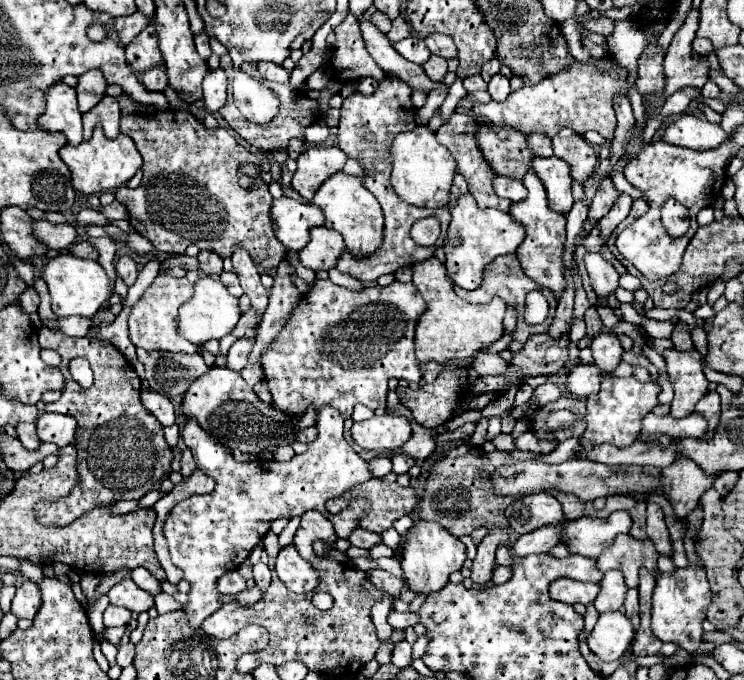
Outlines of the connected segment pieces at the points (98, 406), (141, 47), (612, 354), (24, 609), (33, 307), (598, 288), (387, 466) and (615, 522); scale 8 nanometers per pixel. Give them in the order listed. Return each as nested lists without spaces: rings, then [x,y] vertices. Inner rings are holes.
[[[102,312],[96,316],[94,328],[84,338],[70,338],[44,326],[38,330],[40,346],[52,348],[62,356],[58,368],[64,376],[68,376],[68,362],[76,356],[86,358],[94,370],[94,384],[88,390],[68,378],[62,398],[54,404],[46,404],[46,412],[68,414],[78,422],[76,468],[80,482],[64,500],[36,504],[36,520],[40,520],[40,524],[68,526],[92,508],[120,500],[138,500],[156,490],[172,472],[172,448],[164,440],[164,428],[160,422],[140,402],[138,374],[132,364],[128,364],[128,360],[112,348],[112,344],[100,344],[100,340],[96,340],[96,332],[102,324],[100,316]]]
[[[150,24],[146,30],[142,30],[126,46],[126,60],[136,72],[146,72],[150,68],[164,64],[164,60],[160,56],[158,36],[156,36],[156,30],[154,30],[154,24]]]
[[[600,332],[592,340],[590,348],[592,348],[592,354],[594,354],[596,366],[606,370],[606,372],[612,372],[620,364],[620,358],[622,358],[622,352],[624,352],[618,336],[612,334],[612,332]]]
[[[26,580],[26,582],[18,588],[18,592],[16,592],[14,600],[12,600],[12,614],[14,614],[16,618],[34,620],[36,612],[40,610],[40,604],[42,604],[42,594],[40,594],[38,586],[36,586],[34,582]]]
[[[26,288],[26,290],[22,292],[22,296],[20,296],[18,302],[20,302],[20,306],[22,306],[22,310],[24,310],[26,314],[32,314],[32,312],[38,310],[40,298],[38,298],[38,294],[36,294],[34,288]]]
[[[592,252],[586,254],[584,262],[586,262],[586,270],[594,292],[600,298],[610,296],[618,288],[618,272],[614,270],[614,266],[608,264],[600,254],[592,254]]]
[[[374,458],[374,460],[368,462],[368,468],[374,476],[380,478],[380,476],[386,476],[392,470],[392,462],[390,462],[390,458]]]
[[[624,510],[612,512],[606,520],[584,516],[574,522],[564,522],[564,536],[560,542],[566,544],[570,554],[598,558],[604,548],[608,548],[618,534],[628,532],[630,526],[632,520]]]

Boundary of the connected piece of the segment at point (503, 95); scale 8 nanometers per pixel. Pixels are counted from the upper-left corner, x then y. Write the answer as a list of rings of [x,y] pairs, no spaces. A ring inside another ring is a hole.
[[[502,74],[492,76],[492,80],[488,84],[488,92],[490,92],[492,100],[496,100],[496,102],[498,100],[506,100],[508,94],[510,94],[510,82],[508,82],[508,78],[504,78]]]

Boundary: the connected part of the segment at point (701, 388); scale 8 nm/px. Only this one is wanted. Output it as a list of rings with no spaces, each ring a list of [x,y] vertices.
[[[674,348],[664,352],[668,364],[668,378],[674,388],[670,414],[684,418],[694,412],[696,402],[708,392],[708,380],[702,370],[702,356],[698,350],[678,352]]]

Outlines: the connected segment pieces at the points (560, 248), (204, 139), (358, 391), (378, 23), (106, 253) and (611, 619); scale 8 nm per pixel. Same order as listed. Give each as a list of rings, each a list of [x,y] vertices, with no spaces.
[[[532,170],[524,176],[522,182],[528,188],[528,198],[512,204],[512,208],[510,208],[510,214],[514,216],[514,220],[526,228],[526,238],[520,244],[516,256],[528,278],[532,278],[536,284],[548,288],[550,292],[554,292],[556,298],[560,298],[560,292],[564,292],[564,260],[562,258],[564,258],[566,218],[548,208],[544,184],[538,180],[538,176]]]
[[[152,110],[152,112],[132,112],[124,114],[120,122],[120,132],[128,134],[138,152],[144,158],[142,164],[142,182],[138,188],[122,186],[116,190],[116,200],[122,202],[128,208],[130,224],[132,228],[148,238],[158,252],[168,254],[184,254],[184,250],[190,244],[196,244],[200,250],[216,252],[220,258],[232,256],[236,248],[248,250],[252,260],[262,266],[264,270],[276,268],[280,264],[280,258],[284,256],[284,246],[274,236],[272,222],[270,222],[270,206],[272,196],[268,192],[268,184],[260,182],[256,178],[254,188],[246,190],[238,184],[238,166],[242,162],[254,162],[260,164],[258,158],[248,152],[242,144],[236,142],[234,136],[230,136],[228,130],[216,128],[214,132],[206,130],[200,120],[196,120],[190,112],[180,110]]]
[[[316,280],[316,284],[306,292],[288,318],[282,332],[272,340],[272,344],[262,352],[262,370],[272,394],[272,406],[280,412],[292,412],[292,416],[302,418],[312,406],[316,414],[324,406],[336,408],[344,418],[352,416],[356,404],[368,408],[386,406],[386,382],[390,378],[420,382],[422,372],[414,356],[414,332],[416,320],[426,310],[426,302],[414,284],[392,282],[382,288],[364,288],[360,292],[336,286],[330,280]]]
[[[374,12],[370,20],[372,20],[372,24],[374,24],[382,34],[388,34],[388,32],[390,32],[392,22],[390,22],[390,20],[388,20],[388,16],[384,16],[382,12]]]
[[[104,236],[104,238],[88,238],[88,242],[98,248],[98,252],[100,252],[100,260],[98,262],[102,264],[104,270],[108,270],[108,278],[112,280],[112,286],[114,286],[114,282],[116,282],[116,272],[114,272],[116,242],[112,238],[108,238],[108,236]]]
[[[620,612],[600,614],[594,630],[588,634],[590,650],[604,662],[618,660],[634,638],[630,620]]]

